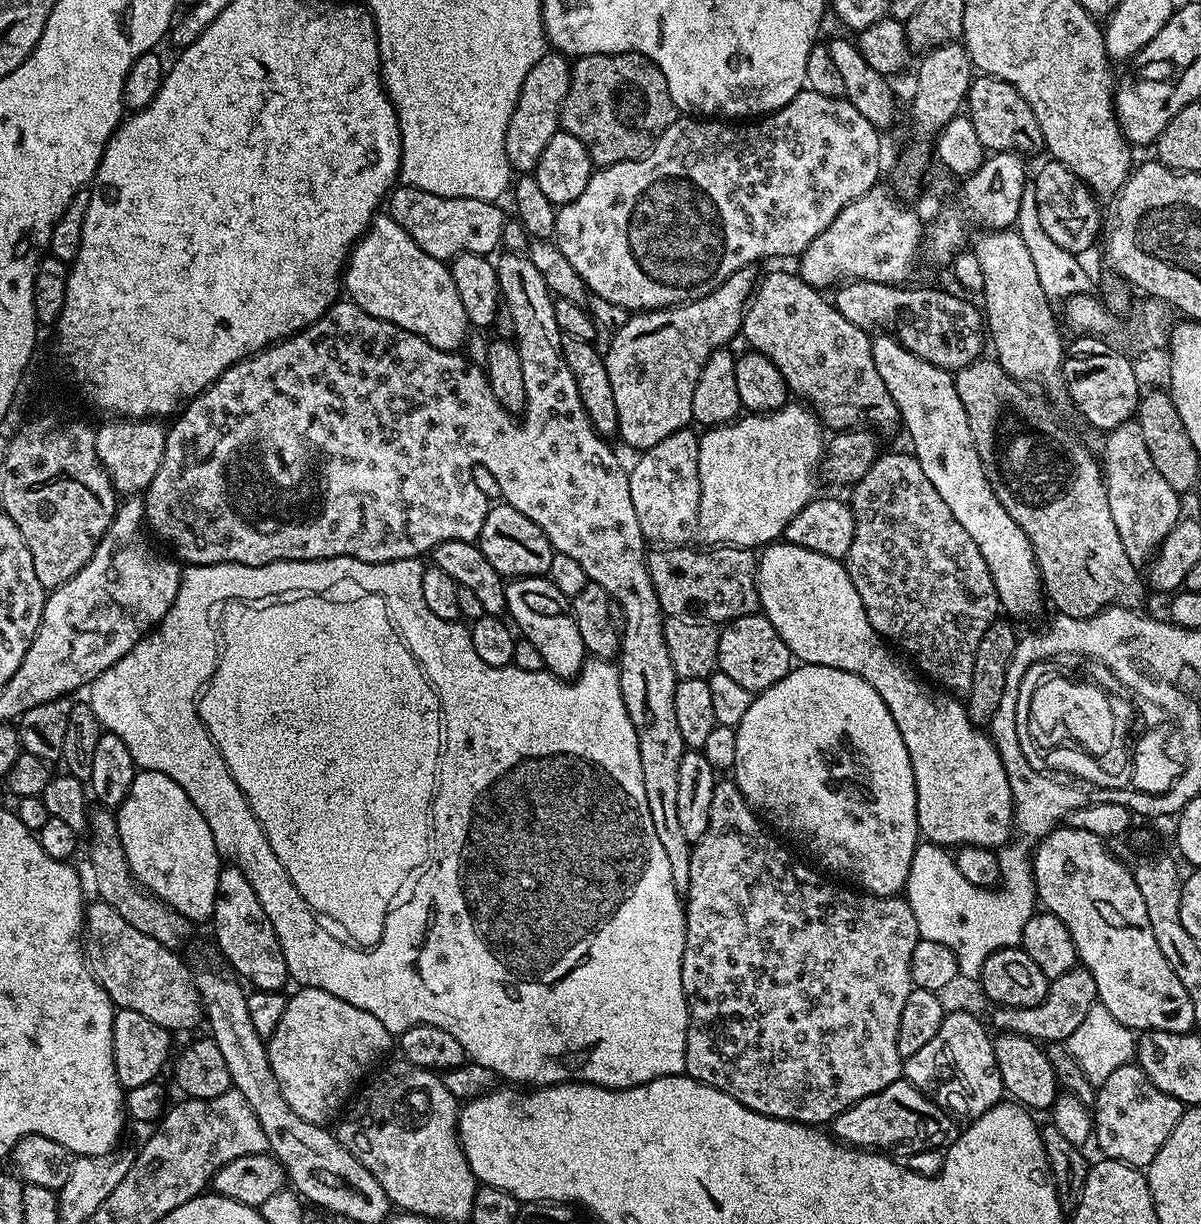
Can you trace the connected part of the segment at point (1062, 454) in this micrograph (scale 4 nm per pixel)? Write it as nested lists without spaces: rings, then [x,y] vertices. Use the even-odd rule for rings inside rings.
[[[981,358],[972,364],[967,364],[966,367],[955,373],[954,379],[958,398],[962,398],[962,406],[966,410],[966,418],[970,422],[970,434],[974,434],[974,446],[978,450],[978,458],[982,458],[982,470],[986,470],[986,478],[990,482],[998,502],[1002,502],[1002,506],[1006,506],[1006,514],[1010,514],[1010,518],[1014,518],[1014,522],[1018,522],[1018,526],[1022,526],[1026,538],[1030,540],[1036,565],[1040,571],[1042,592],[1047,603],[1049,600],[1057,608],[1060,616],[1069,616],[1079,620],[1086,620],[1089,616],[1095,616],[1097,612],[1101,612],[1103,608],[1113,606],[1139,609],[1140,603],[1144,600],[1144,592],[1146,593],[1146,584],[1141,573],[1140,576],[1136,573],[1139,572],[1137,565],[1132,563],[1131,558],[1126,554],[1126,549],[1122,547],[1122,538],[1118,538],[1118,526],[1114,526],[1114,518],[1110,515],[1110,502],[1104,485],[1101,461],[1097,457],[1096,460],[1092,457],[1091,450],[1056,417],[1055,410],[1042,397],[1035,396],[1032,390],[1025,387],[1021,381],[1014,379],[1013,376],[1008,376],[1006,370],[1002,370],[1002,366],[997,364],[995,359]]]

